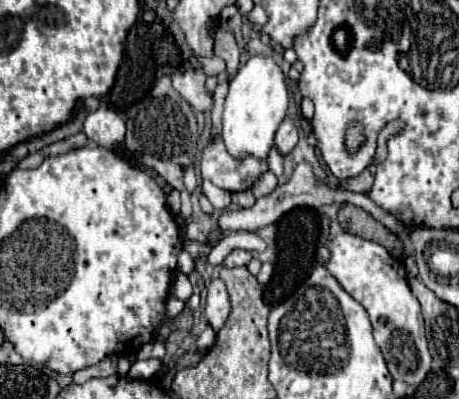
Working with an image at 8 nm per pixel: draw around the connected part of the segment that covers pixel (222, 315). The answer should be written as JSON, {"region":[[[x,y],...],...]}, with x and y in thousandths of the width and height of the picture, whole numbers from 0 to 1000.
{"region":[[[468,697],[455,722],[451,722],[451,762],[447,762],[447,792],[451,792],[451,807],[455,817],[477,832],[481,817],[490,812],[495,792],[499,792],[499,737],[495,737],[495,722],[486,712],[486,702]]]}

